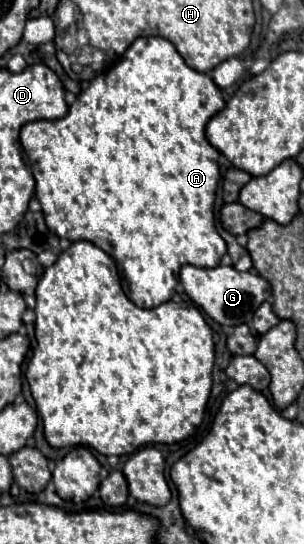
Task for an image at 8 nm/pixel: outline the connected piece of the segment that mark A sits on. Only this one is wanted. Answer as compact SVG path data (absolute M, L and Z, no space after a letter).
M139 37L123 55L123 59L111 67L105 73L99 73L89 87L77 95L77 101L69 107L69 113L63 119L53 119L53 121L31 121L23 125L21 129L21 147L27 153L27 159L33 169L33 177L37 181L35 185L35 195L43 207L45 223L47 227L57 235L65 237L69 241L91 241L97 247L101 247L105 253L109 253L115 263L119 265L121 279L123 279L123 291L125 295L137 305L137 307L157 307L165 301L169 301L175 295L177 289L177 279L179 269L183 265L195 265L195 267L217 267L221 257L227 253L227 245L223 237L215 229L215 217L213 217L213 203L215 203L215 191L219 183L219 151L207 141L205 137L205 125L207 121L225 107L221 89L213 83L213 79L205 73L193 71L187 67L183 57L177 53L171 41L163 37Z

